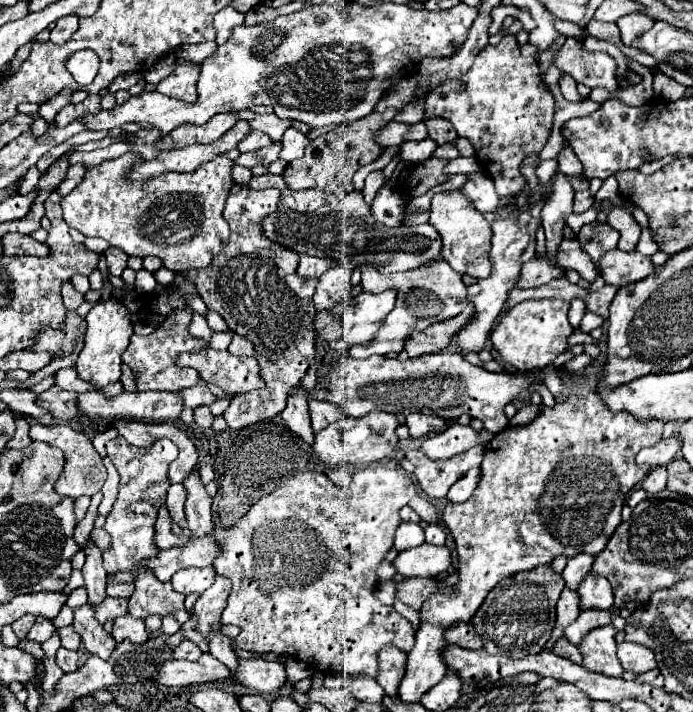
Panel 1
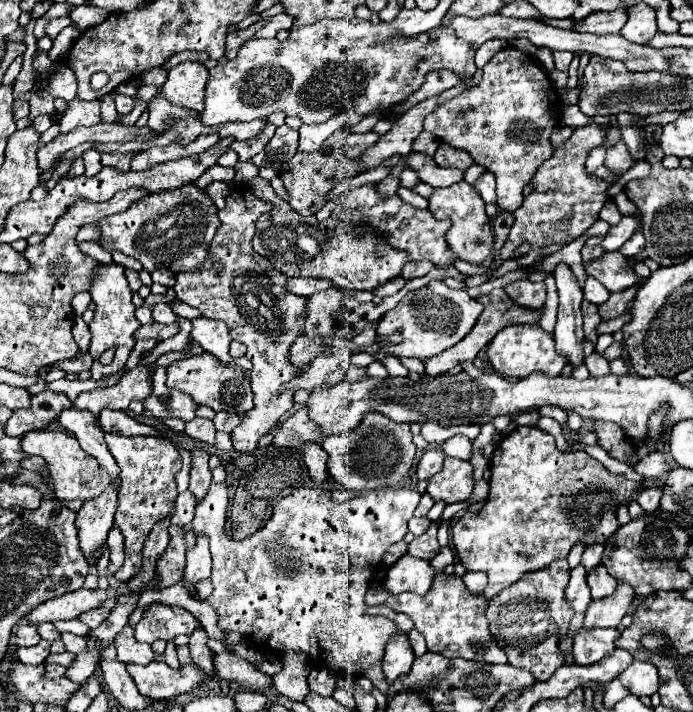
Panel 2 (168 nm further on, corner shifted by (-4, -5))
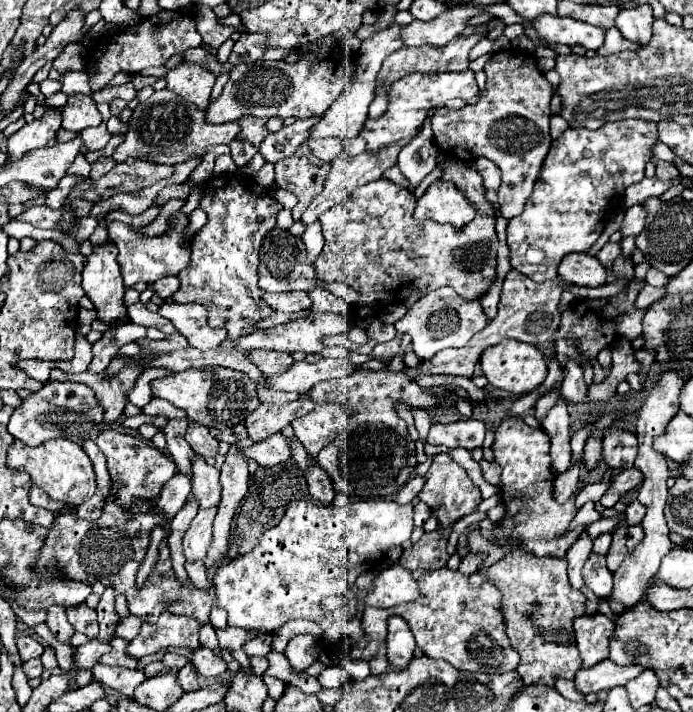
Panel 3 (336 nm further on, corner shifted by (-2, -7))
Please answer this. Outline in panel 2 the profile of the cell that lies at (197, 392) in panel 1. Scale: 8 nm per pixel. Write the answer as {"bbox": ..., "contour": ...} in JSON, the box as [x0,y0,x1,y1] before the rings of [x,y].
{"bbox":[142,366,196,422],"contour":[[[158,366],[154,372],[154,392],[148,396],[142,404],[144,410],[148,410],[154,418],[166,420],[166,418],[180,418],[184,422],[190,422],[196,412],[196,402],[190,402],[184,394],[178,394],[176,390],[170,390],[166,386],[166,368]]]}

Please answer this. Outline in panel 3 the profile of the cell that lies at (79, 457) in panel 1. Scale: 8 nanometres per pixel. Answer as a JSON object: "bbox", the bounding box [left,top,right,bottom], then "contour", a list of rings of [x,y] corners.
{"bbox":[8,438,96,506],"contour":[[[56,438],[48,440],[36,448],[30,448],[24,442],[14,442],[8,450],[8,466],[16,470],[24,470],[30,474],[32,482],[36,482],[52,500],[80,506],[84,500],[88,500],[96,492],[96,476],[90,458],[82,450],[80,444],[74,444],[68,438]]]}

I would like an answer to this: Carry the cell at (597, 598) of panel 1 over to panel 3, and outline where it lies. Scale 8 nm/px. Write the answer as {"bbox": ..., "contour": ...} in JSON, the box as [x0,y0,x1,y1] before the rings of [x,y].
{"bbox":[582,554,612,598],"contour":[[[592,554],[582,568],[582,576],[586,586],[598,596],[608,598],[612,592],[612,572],[606,568],[606,556]]]}

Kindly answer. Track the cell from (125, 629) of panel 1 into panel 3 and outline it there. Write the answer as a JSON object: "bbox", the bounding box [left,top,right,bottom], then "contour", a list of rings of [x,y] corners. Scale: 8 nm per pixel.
{"bbox":[100,638,140,668],"contour":[[[114,638],[114,640],[112,640],[112,650],[100,658],[100,664],[130,668],[130,664],[126,664],[126,662],[132,662],[132,668],[136,668],[140,660],[132,660],[132,656],[126,654],[126,646],[128,646],[128,640],[124,640],[124,638]]]}

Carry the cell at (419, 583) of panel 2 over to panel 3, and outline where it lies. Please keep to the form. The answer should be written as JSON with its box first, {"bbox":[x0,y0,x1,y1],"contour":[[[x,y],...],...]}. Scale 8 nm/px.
{"bbox":[366,562,420,608],"contour":[[[398,562],[386,568],[378,578],[374,578],[374,590],[366,596],[368,606],[390,608],[402,602],[412,602],[420,596],[418,582],[412,576],[412,570],[400,566]]]}

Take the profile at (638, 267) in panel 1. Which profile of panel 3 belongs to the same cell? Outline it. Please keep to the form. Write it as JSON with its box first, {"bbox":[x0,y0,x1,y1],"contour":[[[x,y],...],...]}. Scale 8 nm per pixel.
{"bbox":[558,254,606,288],"contour":[[[568,254],[558,266],[558,274],[578,286],[598,288],[606,284],[606,268],[598,262],[598,258],[588,254]]]}

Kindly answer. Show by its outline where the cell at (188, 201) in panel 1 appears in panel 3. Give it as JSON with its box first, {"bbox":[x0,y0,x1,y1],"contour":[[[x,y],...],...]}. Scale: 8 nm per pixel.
{"bbox":[108,212,192,288],"contour":[[[174,212],[172,216],[168,216],[168,230],[162,234],[162,236],[144,236],[142,234],[142,228],[136,228],[132,224],[126,224],[126,222],[110,222],[108,226],[108,236],[110,240],[116,244],[118,248],[118,260],[120,260],[120,266],[122,266],[122,276],[124,276],[124,286],[130,288],[132,284],[136,282],[156,282],[164,276],[170,276],[170,274],[180,274],[184,268],[188,268],[190,264],[190,242],[192,242],[192,236],[188,240],[186,246],[184,240],[186,240],[186,228],[190,224],[190,218],[188,214],[184,212]]]}

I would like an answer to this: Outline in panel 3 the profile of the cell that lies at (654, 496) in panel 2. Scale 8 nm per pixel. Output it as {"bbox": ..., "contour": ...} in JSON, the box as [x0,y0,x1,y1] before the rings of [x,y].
{"bbox":[626,500,646,524],"contour":[[[634,500],[628,508],[626,508],[626,518],[628,518],[628,524],[640,524],[642,518],[644,518],[646,510],[642,508],[642,504],[638,500]]]}

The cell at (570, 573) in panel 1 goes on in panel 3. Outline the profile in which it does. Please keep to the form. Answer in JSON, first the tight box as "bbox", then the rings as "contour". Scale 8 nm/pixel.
{"bbox":[592,532,612,554],"contour":[[[606,532],[606,534],[600,534],[596,540],[594,540],[594,546],[592,546],[592,552],[594,554],[606,554],[608,548],[610,548],[610,540],[612,536]]]}

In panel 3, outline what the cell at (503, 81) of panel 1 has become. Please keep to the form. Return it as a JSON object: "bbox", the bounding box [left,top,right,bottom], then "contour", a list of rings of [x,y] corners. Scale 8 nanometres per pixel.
{"bbox":[432,48,554,220],"contour":[[[514,48],[492,54],[484,66],[484,72],[488,76],[486,94],[476,104],[466,104],[460,110],[438,110],[432,116],[432,132],[436,146],[444,156],[466,162],[488,158],[500,168],[500,216],[510,220],[524,210],[542,162],[550,150],[552,138],[548,134],[548,122],[554,88],[538,70],[536,58]]]}

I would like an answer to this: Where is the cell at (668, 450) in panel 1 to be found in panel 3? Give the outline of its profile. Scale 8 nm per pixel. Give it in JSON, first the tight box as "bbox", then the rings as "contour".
{"bbox":[600,468,644,508],"contour":[[[638,468],[622,470],[622,472],[614,478],[612,486],[608,488],[608,492],[602,496],[602,500],[600,500],[600,502],[602,502],[602,506],[612,508],[612,506],[620,500],[620,496],[622,496],[624,492],[628,492],[628,490],[632,490],[632,488],[640,486],[640,484],[642,484],[642,480],[644,480],[644,476],[642,476],[642,472],[640,472]]]}

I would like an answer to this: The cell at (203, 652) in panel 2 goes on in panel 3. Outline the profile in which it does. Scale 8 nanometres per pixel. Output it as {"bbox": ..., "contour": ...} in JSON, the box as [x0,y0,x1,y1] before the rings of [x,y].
{"bbox":[178,664,200,692],"contour":[[[186,664],[186,666],[178,672],[178,680],[180,680],[184,692],[188,692],[188,690],[198,690],[198,688],[200,688],[200,684],[198,684],[198,672],[196,672],[196,668],[192,668],[192,664]]]}

